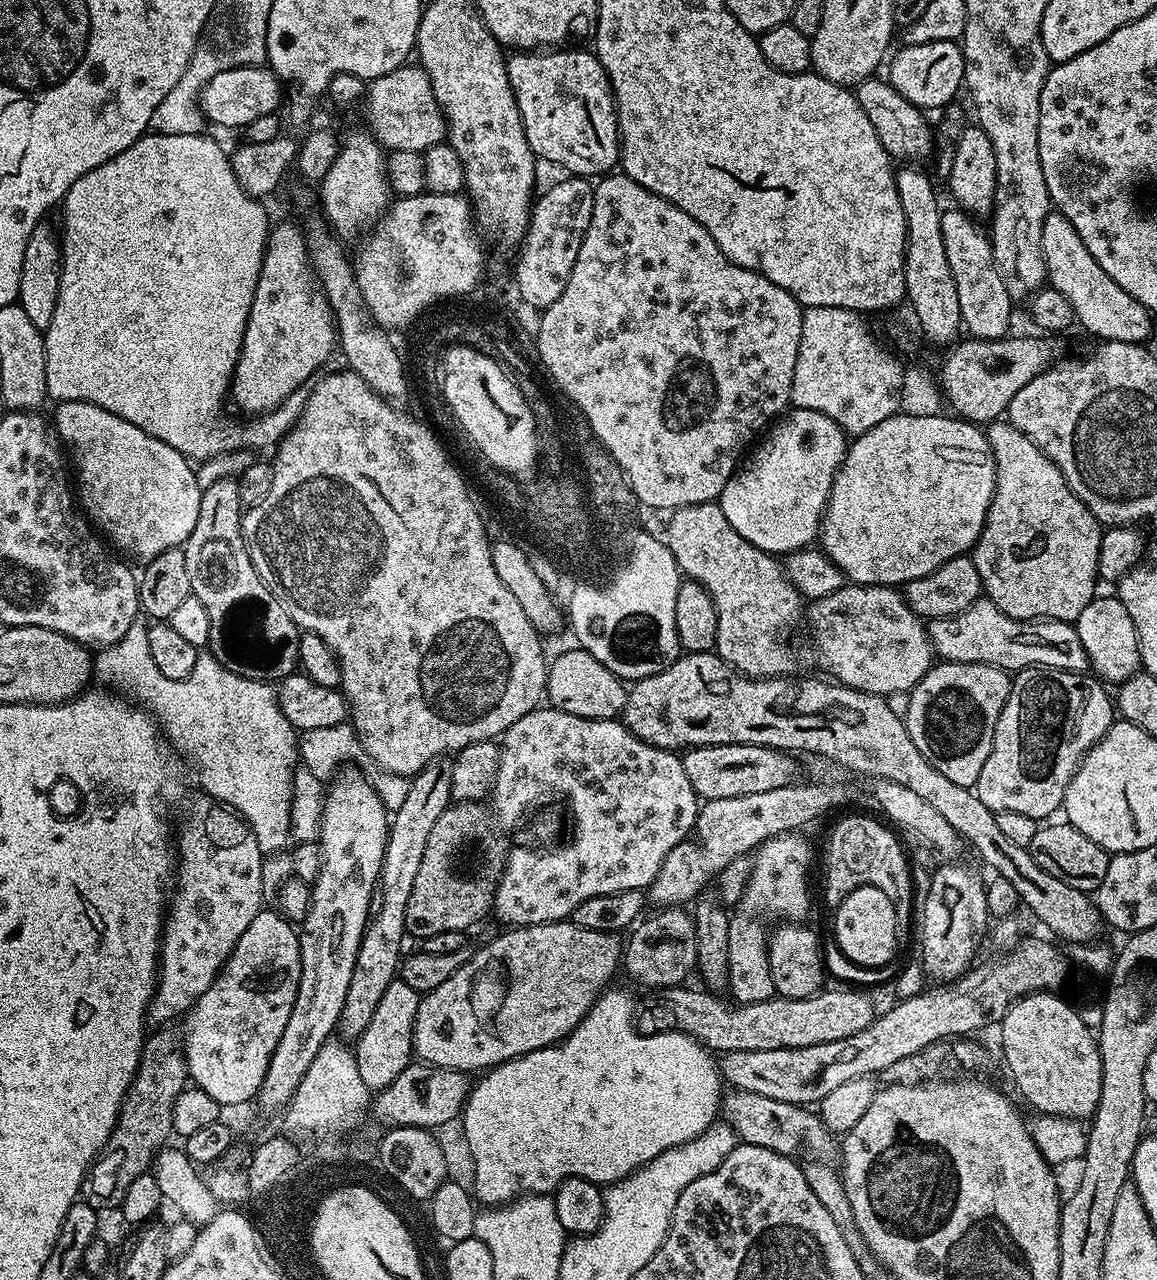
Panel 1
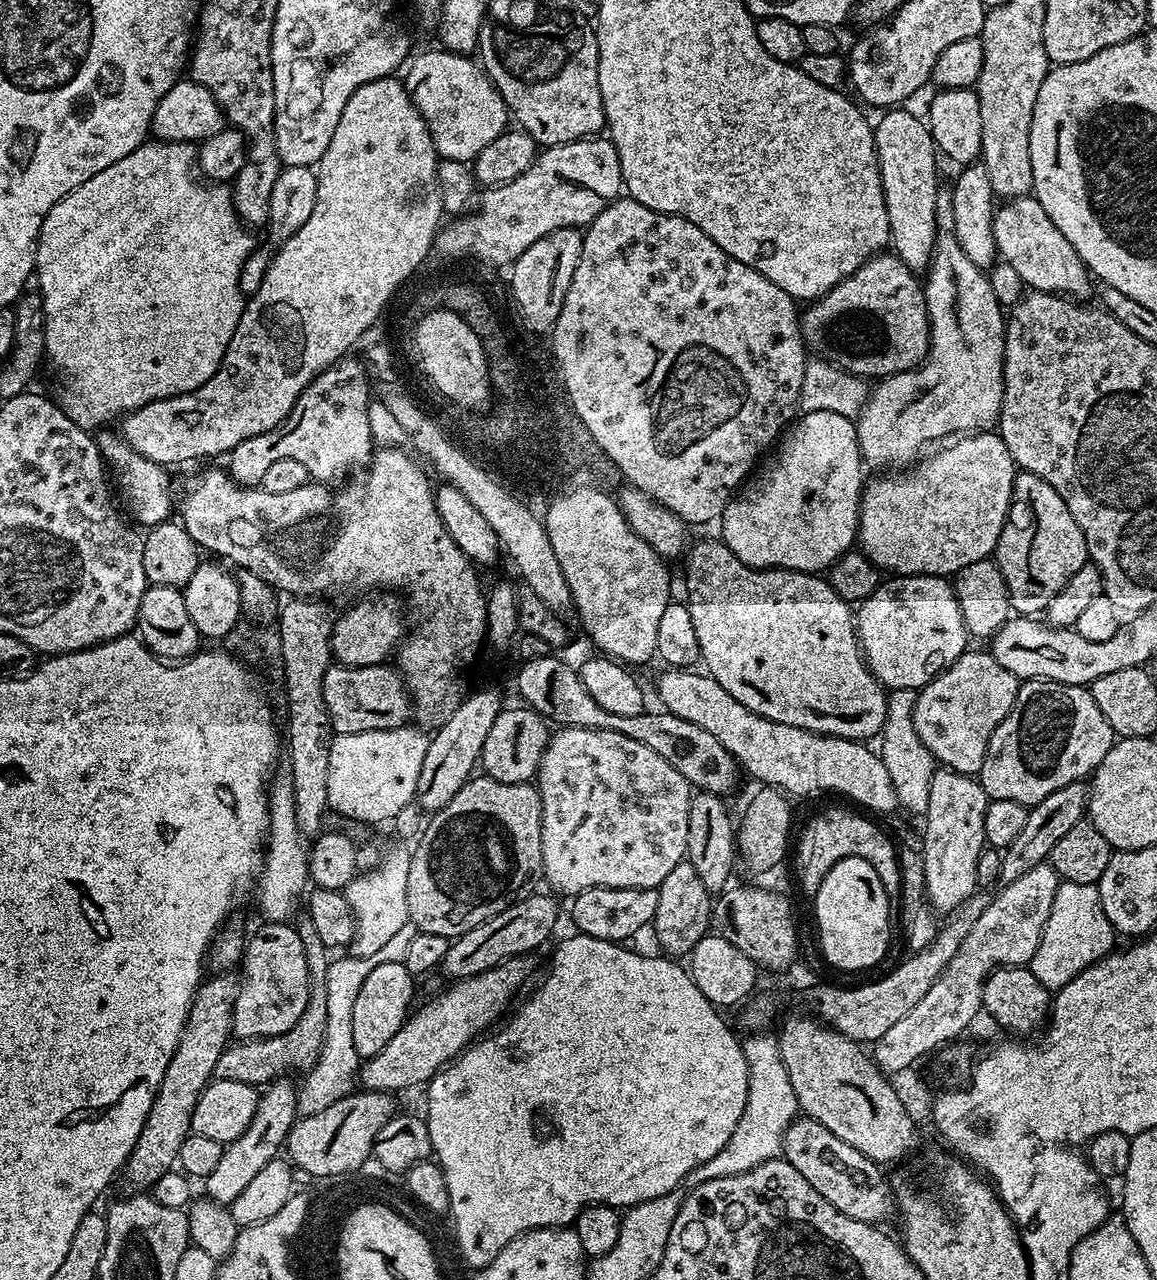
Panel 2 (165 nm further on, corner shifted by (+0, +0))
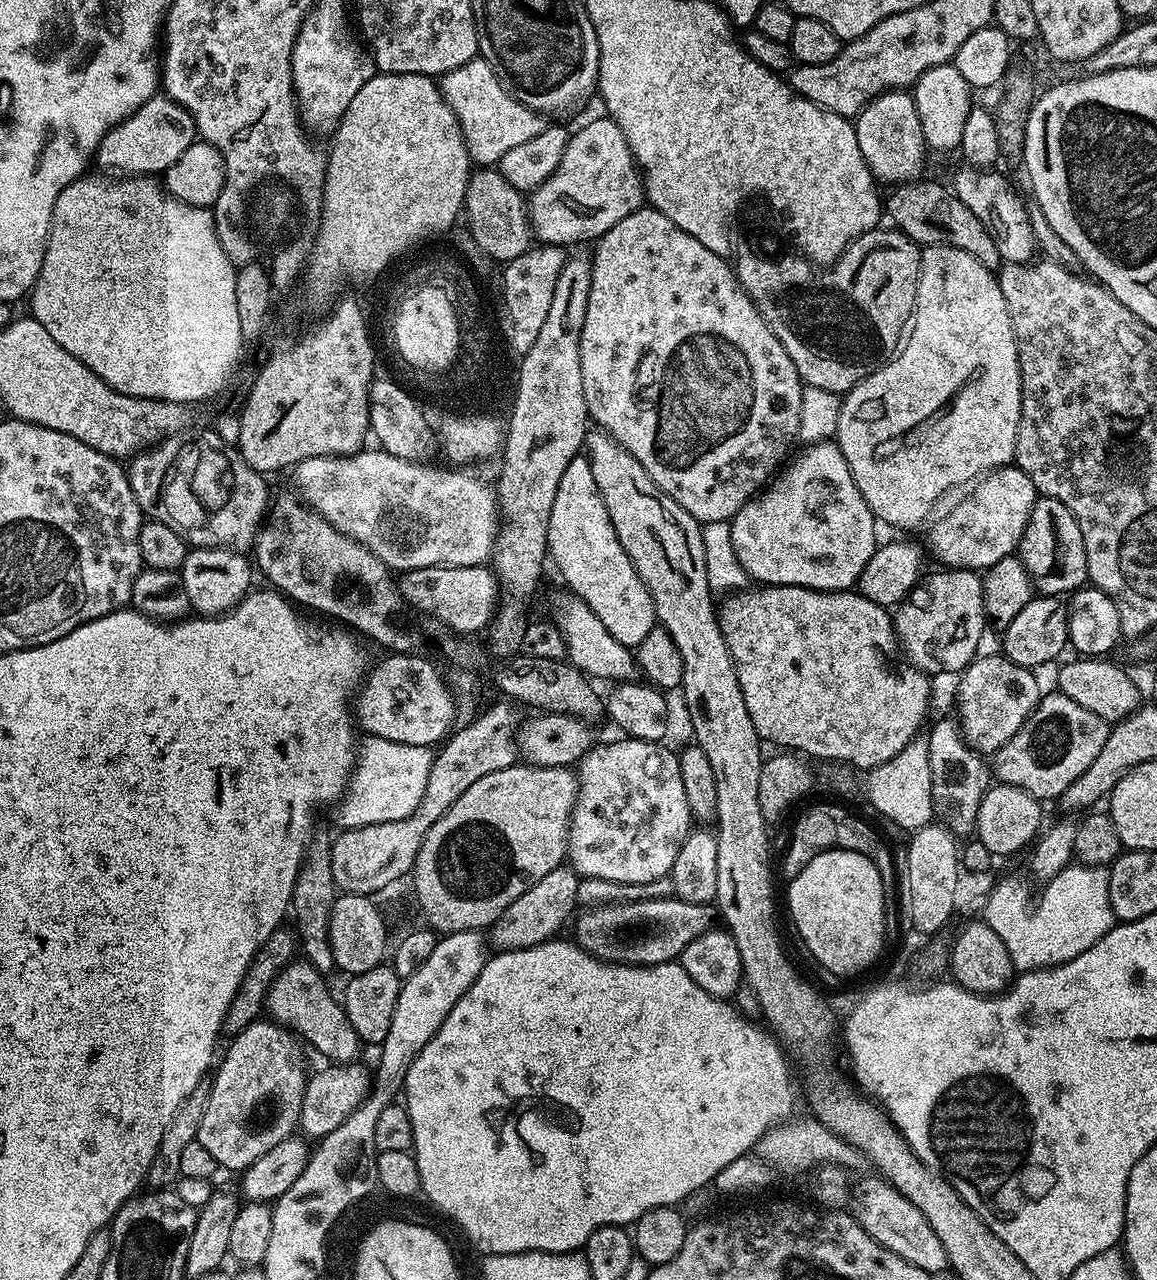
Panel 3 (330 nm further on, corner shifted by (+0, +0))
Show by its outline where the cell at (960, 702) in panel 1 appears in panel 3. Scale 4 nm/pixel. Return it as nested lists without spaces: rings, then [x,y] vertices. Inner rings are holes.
[[[977,655],[964,669],[960,680],[960,708],[962,731],[965,740],[981,754],[995,754],[1000,747],[1028,721],[1042,695],[1037,673],[1010,662],[1004,655]]]

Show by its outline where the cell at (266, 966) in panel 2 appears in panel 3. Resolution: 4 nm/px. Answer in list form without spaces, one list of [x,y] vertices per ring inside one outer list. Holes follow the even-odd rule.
[[[298,964],[287,972],[288,969],[277,977],[276,983],[268,992],[267,1011],[272,1011],[271,1015],[277,1021],[287,1024],[305,1041],[308,1039],[328,1059],[325,1061],[337,1064],[353,1063],[354,1044],[357,1044],[358,1037],[350,1026],[343,1003],[337,997],[336,1000],[332,997],[332,992],[324,985],[318,969],[311,968],[308,964]]]

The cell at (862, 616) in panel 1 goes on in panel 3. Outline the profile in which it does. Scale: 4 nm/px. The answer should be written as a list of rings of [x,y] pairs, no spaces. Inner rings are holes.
[[[948,568],[944,572],[936,573],[928,582],[915,589],[915,592],[903,604],[899,605],[894,612],[894,623],[896,625],[896,632],[899,641],[907,650],[908,647],[911,661],[917,668],[923,670],[925,673],[933,674],[932,672],[956,672],[955,674],[963,673],[964,669],[976,659],[978,653],[981,651],[980,639],[984,636],[984,624],[986,625],[986,613],[984,610],[984,582],[983,579],[973,569],[970,568]]]

